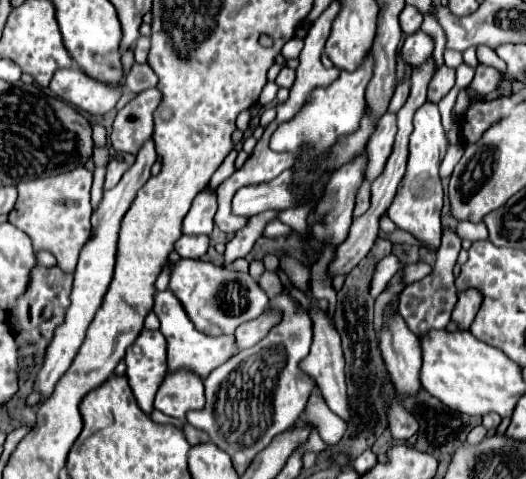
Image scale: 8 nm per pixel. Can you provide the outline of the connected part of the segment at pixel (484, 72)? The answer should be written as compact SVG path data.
M478 65L478 67L476 67L476 73L474 73L474 79L472 79L472 83L468 85L468 89L474 91L476 95L482 95L482 97L492 95L492 93L496 91L498 77L500 77L498 69L486 67L486 65Z

